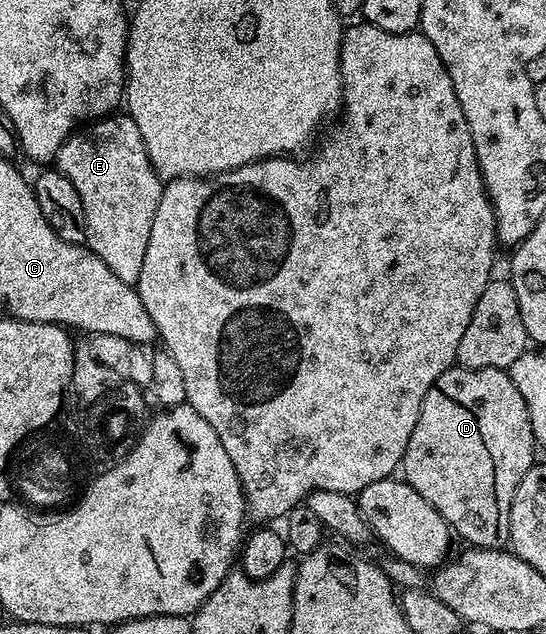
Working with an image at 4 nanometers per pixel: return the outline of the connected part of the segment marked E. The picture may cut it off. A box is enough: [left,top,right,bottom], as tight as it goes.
[55,111,163,286]

